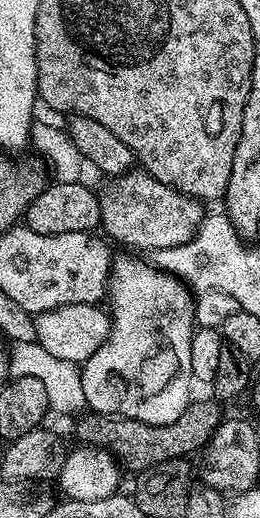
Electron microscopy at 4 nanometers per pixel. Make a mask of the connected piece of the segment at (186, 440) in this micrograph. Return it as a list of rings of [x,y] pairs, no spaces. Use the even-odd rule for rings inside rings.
[[[215,400],[210,401],[192,401],[185,408],[185,412],[177,417],[177,420],[160,426],[142,423],[141,420],[108,417],[106,414],[87,412],[76,421],[80,422],[75,426],[75,434],[80,438],[79,442],[88,447],[107,450],[124,471],[146,472],[156,462],[167,462],[170,458],[191,456],[194,450],[199,449],[200,451],[206,447],[221,421],[220,403]]]

